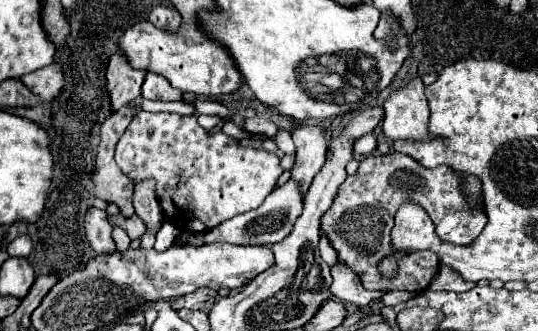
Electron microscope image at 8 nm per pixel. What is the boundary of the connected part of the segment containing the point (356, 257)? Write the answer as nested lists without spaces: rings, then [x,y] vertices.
[[[404,153],[368,155],[360,161],[356,175],[346,177],[340,185],[330,209],[320,219],[320,233],[328,237],[338,253],[338,261],[350,267],[366,289],[380,291],[424,291],[438,271],[438,255],[430,250],[410,251],[396,255],[398,270],[395,277],[384,277],[378,269],[380,261],[392,253],[391,230],[394,213],[402,201],[410,199],[426,209],[436,225],[438,237],[454,245],[470,245],[486,225],[486,213],[480,205],[470,205],[468,195],[462,191],[462,177],[446,165],[426,169]]]

